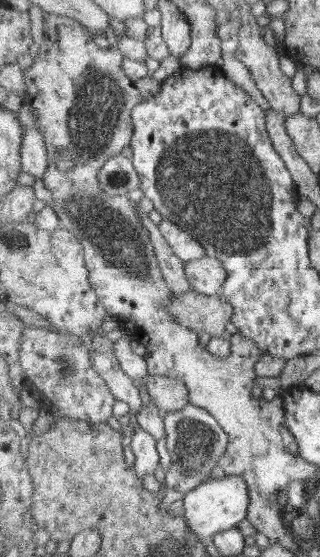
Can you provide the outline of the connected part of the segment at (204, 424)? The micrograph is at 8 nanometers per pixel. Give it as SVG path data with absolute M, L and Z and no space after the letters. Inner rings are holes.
M191 404L183 407L181 411L168 414L163 422L167 434L166 446L171 459L164 481L167 486L186 495L210 479L212 469L218 467L220 459L227 452L229 437L220 422L207 409Z

